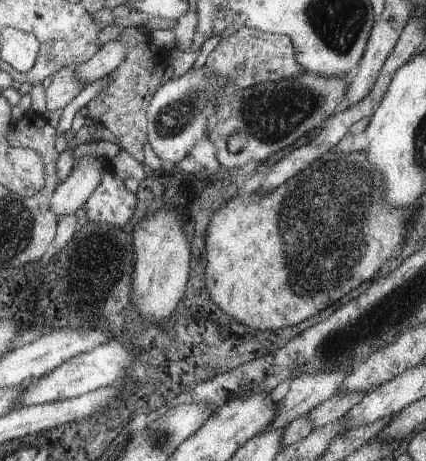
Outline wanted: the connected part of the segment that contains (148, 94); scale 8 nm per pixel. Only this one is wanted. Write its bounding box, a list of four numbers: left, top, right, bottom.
[85,28,173,164]

